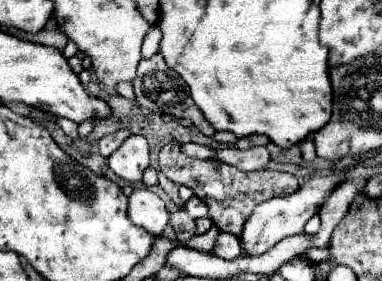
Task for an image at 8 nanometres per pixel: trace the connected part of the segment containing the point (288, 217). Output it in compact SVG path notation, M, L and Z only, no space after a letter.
M344 170L338 176L328 176L328 178L314 178L308 180L300 186L298 192L290 194L290 196L282 196L282 198L272 198L266 200L262 204L258 204L254 208L254 212L250 214L250 218L244 224L244 232L242 232L242 248L246 250L246 254L250 256L260 256L264 252L268 252L274 244L278 244L282 238L292 236L292 234L300 234L304 232L304 224L314 216L314 212L320 210L322 202L334 192L334 188L338 184L342 184L346 180Z

